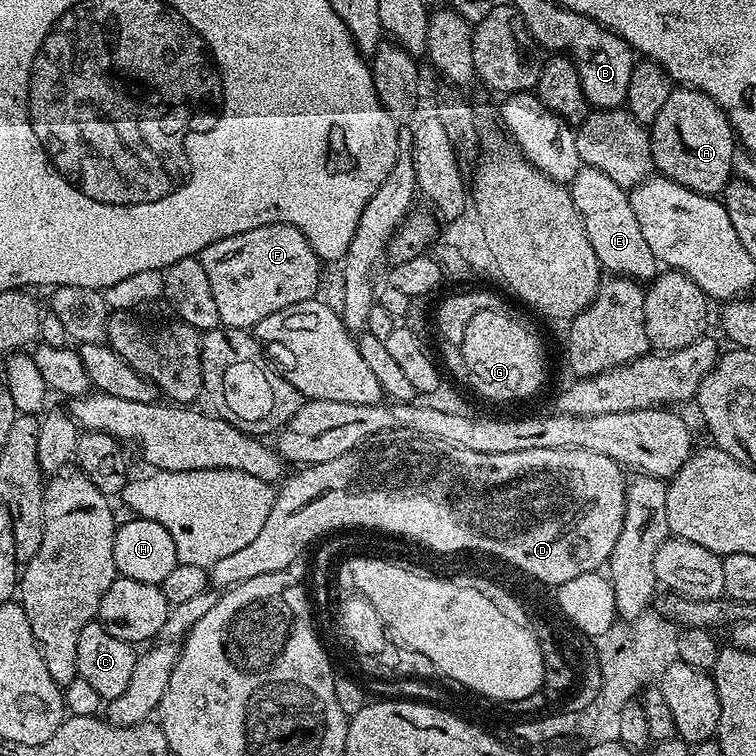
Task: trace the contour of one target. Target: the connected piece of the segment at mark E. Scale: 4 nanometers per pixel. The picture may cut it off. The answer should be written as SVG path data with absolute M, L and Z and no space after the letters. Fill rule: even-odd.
M587 166L580 167L578 174L570 181L570 191L601 269L637 282L653 281L658 275L658 263L638 226L629 193L618 186L618 182L602 174L602 170Z

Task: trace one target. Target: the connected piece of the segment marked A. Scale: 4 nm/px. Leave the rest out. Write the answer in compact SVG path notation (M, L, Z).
M687 86L673 87L658 118L650 125L650 135L652 162L659 175L711 197L723 193L724 187L733 179L738 137L728 121L727 112L705 92Z

